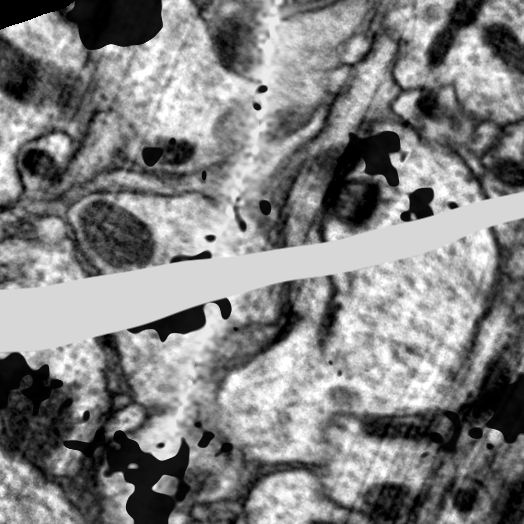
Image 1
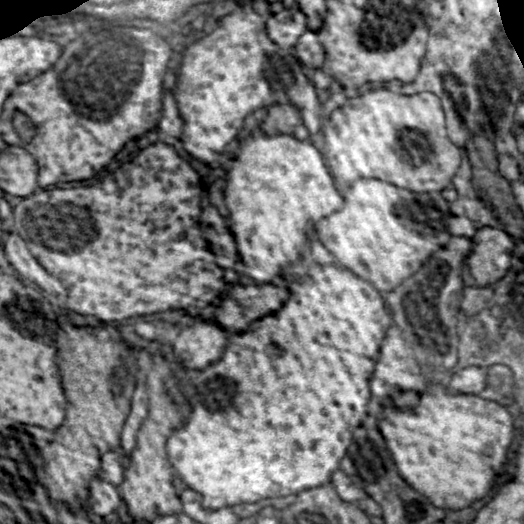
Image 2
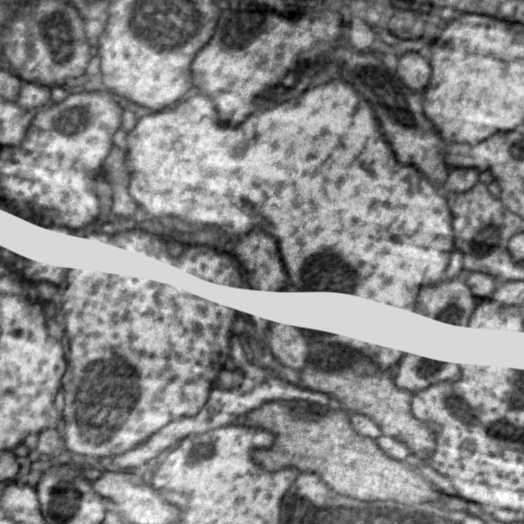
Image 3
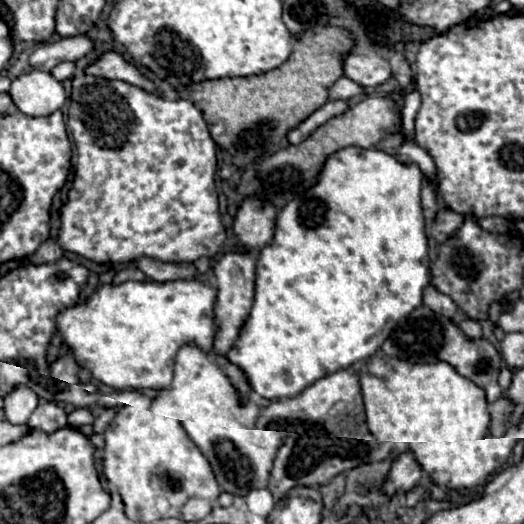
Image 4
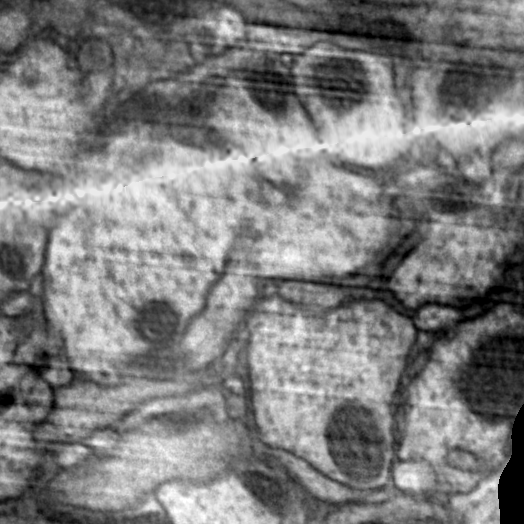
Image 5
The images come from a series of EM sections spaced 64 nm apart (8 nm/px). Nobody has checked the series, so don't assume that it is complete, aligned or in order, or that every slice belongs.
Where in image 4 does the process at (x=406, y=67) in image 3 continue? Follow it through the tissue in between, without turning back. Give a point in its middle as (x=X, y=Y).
(x=404, y=473)

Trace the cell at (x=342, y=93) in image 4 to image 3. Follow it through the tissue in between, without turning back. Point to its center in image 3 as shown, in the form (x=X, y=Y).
(x=361, y=424)

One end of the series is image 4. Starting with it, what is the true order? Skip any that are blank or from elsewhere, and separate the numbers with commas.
4, 2, 5, 1, 3

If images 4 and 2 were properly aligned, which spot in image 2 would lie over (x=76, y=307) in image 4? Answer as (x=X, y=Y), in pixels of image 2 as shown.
(x=232, y=140)

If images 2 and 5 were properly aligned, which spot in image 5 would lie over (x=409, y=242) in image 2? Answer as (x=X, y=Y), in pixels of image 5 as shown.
(x=250, y=110)

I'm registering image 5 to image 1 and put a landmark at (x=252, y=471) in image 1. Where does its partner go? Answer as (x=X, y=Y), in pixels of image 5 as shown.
(x=380, y=177)

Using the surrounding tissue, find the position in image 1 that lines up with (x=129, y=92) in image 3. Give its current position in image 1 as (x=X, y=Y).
(x=265, y=489)

